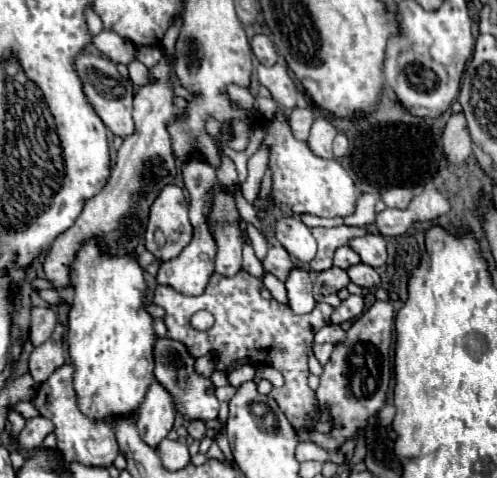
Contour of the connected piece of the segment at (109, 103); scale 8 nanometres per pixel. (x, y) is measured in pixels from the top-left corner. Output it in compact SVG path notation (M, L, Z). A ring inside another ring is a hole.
M88 51L76 55L76 73L78 73L80 81L82 81L82 89L84 89L84 95L88 97L88 103L94 107L94 111L98 113L102 123L114 135L120 135L120 137L130 135L134 131L134 121L132 121L132 97L134 97L134 91L132 91L132 81L124 79L110 59L100 57L100 55L92 55Z

